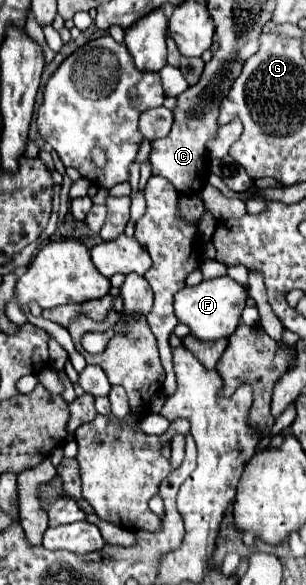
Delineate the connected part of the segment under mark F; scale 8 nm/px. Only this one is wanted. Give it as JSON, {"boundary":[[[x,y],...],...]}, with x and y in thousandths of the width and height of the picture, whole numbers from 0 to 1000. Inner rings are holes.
{"boundary":[[[706,474],[647,484],[641,491],[601,491],[569,504],[569,535],[588,552],[621,559],[621,569],[654,583],[745,579],[784,552],[784,535],[804,521],[804,494],[752,474]]]}

